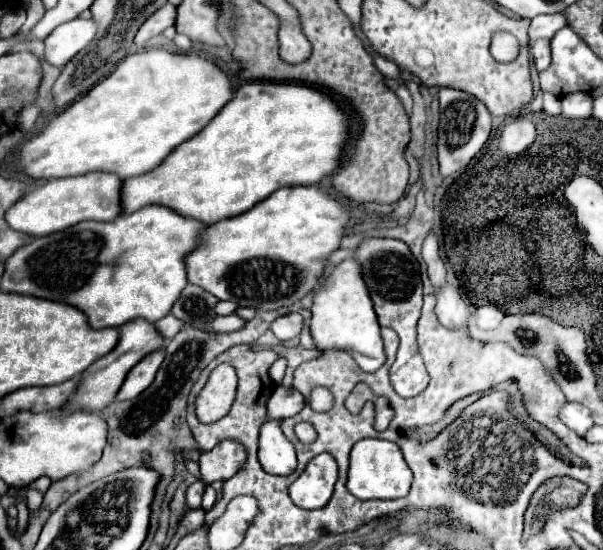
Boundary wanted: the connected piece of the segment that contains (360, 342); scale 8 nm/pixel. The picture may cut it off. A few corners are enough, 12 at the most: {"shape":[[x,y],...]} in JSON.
{"shape":[[358,260],[340,262],[312,304],[318,350],[386,362]]}

